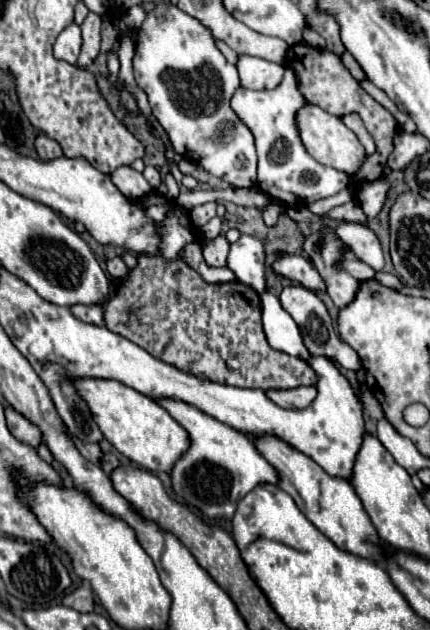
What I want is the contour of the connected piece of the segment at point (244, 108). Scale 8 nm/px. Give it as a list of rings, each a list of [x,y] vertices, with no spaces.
[[[285,72],[283,82],[275,90],[247,90],[237,88],[231,98],[231,108],[237,118],[255,136],[257,156],[259,156],[259,178],[257,184],[263,194],[285,204],[285,206],[307,206],[315,200],[329,198],[349,186],[349,176],[335,168],[323,166],[313,160],[295,128],[295,112],[307,104],[297,90],[297,80],[293,72]]]

